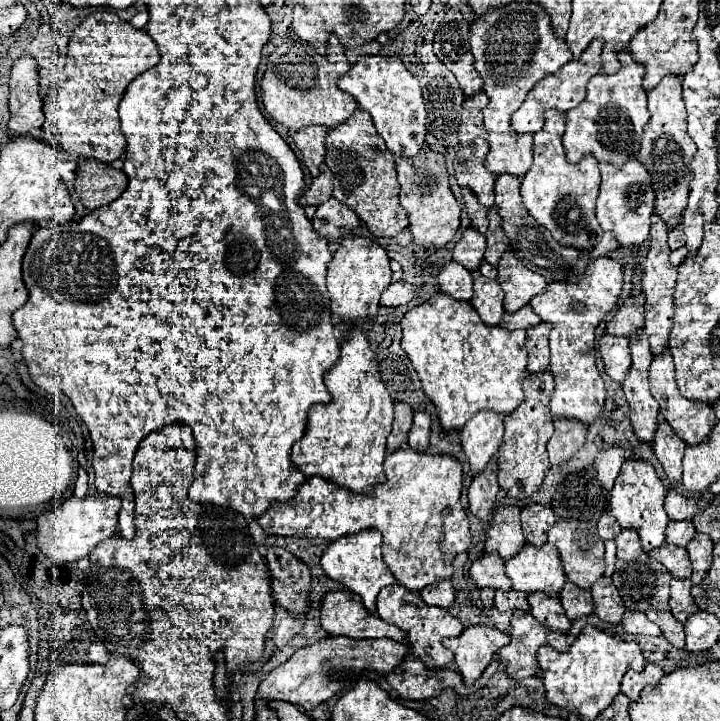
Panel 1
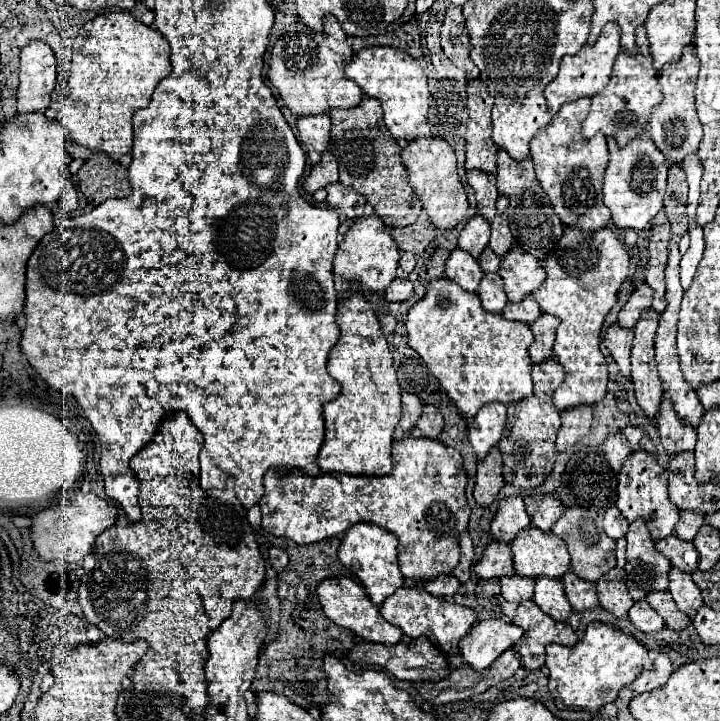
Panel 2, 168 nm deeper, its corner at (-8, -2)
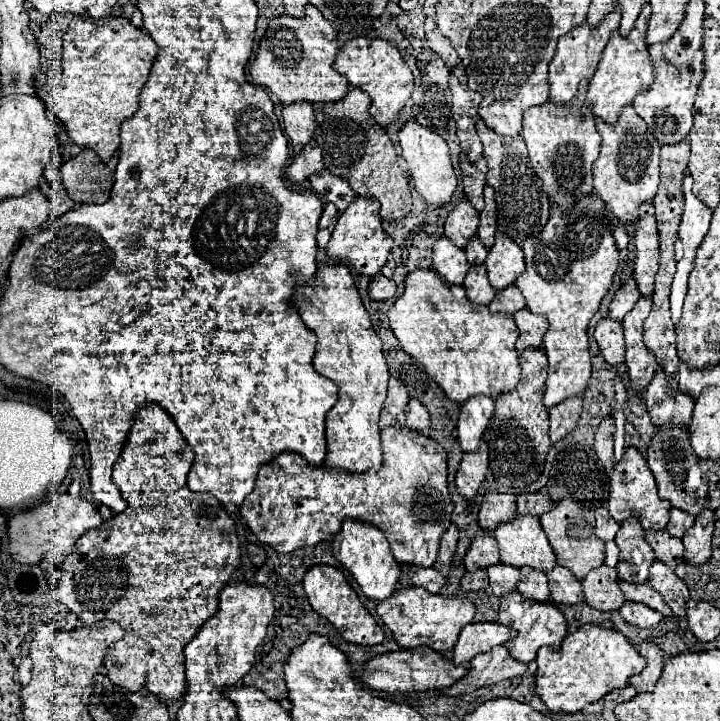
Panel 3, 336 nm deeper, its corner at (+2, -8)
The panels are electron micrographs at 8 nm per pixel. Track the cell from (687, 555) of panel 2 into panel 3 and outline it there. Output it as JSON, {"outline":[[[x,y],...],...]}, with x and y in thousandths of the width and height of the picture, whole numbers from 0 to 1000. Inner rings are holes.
{"outline":[[[899,735],[899,752],[907,760],[913,777],[918,777],[921,782],[926,782],[929,788],[940,788],[940,782],[946,782],[949,777],[949,752],[943,746],[929,743],[924,735],[918,738],[907,738]]]}

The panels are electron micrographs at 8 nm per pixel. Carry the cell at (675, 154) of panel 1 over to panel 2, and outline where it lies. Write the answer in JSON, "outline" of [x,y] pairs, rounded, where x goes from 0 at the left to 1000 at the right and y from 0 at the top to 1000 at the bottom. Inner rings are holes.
{"outline":[[[957,61],[949,69],[943,86],[932,86],[932,89],[921,92],[921,97],[915,97],[913,105],[915,105],[918,122],[921,122],[921,139],[904,155],[901,186],[910,194],[910,200],[915,202],[915,208],[921,208],[929,227],[949,225],[949,219],[954,214],[968,211],[968,202],[976,191],[976,175],[974,175],[974,169],[968,164],[968,153],[965,153],[965,114],[971,105],[971,80],[965,75],[965,64]]]}

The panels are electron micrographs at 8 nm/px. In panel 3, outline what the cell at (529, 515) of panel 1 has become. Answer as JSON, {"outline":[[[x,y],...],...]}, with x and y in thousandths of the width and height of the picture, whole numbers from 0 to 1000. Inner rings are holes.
{"outline":[[[724,685],[718,688],[718,713],[721,716],[746,716],[768,707],[768,693],[760,685]]]}

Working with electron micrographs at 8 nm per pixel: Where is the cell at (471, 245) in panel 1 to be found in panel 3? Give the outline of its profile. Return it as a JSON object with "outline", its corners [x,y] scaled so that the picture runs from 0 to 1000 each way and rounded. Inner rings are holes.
{"outline":[[[643,275],[632,286],[632,291],[624,294],[618,305],[618,327],[638,344],[646,344],[651,330],[660,327],[663,313],[665,313],[665,294],[654,286],[649,275]]]}

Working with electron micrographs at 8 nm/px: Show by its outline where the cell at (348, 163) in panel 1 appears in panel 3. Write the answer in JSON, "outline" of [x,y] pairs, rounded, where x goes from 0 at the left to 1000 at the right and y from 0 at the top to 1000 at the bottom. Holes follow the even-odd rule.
{"outline":[[[499,122],[488,125],[471,141],[435,144],[440,169],[438,194],[449,208],[449,225],[457,239],[479,247],[496,272],[513,272],[526,277],[529,302],[535,308],[551,308],[571,294],[568,250],[554,227],[554,216],[538,183],[524,175],[524,169],[513,161],[513,147],[513,133]]]}

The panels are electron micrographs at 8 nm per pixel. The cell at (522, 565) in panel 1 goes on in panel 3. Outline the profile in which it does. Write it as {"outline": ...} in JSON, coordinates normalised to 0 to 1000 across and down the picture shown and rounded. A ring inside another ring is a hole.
{"outline":[[[740,716],[693,727],[688,735],[688,749],[693,755],[696,779],[713,788],[735,785],[751,793],[765,793],[774,782],[771,766],[751,735],[749,721]]]}

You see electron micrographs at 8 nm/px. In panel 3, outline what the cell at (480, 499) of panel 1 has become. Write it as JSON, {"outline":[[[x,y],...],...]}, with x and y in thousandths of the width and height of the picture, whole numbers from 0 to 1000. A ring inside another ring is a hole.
{"outline":[[[668,613],[660,627],[643,630],[643,638],[632,663],[635,682],[643,685],[646,691],[657,691],[665,682],[665,674],[671,671],[676,652],[679,652],[676,616]]]}

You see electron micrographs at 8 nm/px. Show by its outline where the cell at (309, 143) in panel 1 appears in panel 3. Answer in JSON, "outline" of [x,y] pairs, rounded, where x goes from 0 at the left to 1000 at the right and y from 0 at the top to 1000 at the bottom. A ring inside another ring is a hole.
{"outline":[[[429,141],[401,144],[393,150],[393,178],[407,200],[407,211],[418,211],[429,194],[435,194],[438,166],[435,166],[435,147]]]}

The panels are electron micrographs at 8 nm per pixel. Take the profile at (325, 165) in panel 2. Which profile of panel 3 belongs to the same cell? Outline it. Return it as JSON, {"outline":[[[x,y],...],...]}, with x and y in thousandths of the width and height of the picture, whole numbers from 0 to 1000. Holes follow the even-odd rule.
{"outline":[[[429,197],[418,214],[410,216],[407,227],[396,233],[396,244],[401,247],[404,255],[418,255],[426,250],[426,244],[435,244],[435,239],[449,236],[449,219],[446,219],[446,205],[438,197]]]}

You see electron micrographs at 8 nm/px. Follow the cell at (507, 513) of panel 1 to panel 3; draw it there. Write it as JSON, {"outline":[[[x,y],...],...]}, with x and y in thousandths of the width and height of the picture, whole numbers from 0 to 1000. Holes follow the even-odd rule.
{"outline":[[[676,682],[668,696],[665,707],[665,730],[674,738],[688,738],[688,732],[699,724],[715,721],[715,688],[713,685],[693,685],[693,682]]]}

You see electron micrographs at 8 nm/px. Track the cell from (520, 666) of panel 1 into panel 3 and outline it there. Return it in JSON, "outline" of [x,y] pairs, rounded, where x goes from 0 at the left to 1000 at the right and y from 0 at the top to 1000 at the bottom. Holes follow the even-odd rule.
{"outline":[[[721,821],[704,824],[696,829],[696,843],[693,843],[693,854],[690,863],[701,865],[704,871],[718,874],[718,885],[704,890],[701,896],[710,902],[710,910],[718,918],[735,921],[743,915],[743,907],[751,896],[765,896],[765,899],[779,899],[785,882],[788,882],[788,863],[782,857],[782,852],[776,849],[776,843],[768,835],[740,835],[740,832],[729,832]]]}

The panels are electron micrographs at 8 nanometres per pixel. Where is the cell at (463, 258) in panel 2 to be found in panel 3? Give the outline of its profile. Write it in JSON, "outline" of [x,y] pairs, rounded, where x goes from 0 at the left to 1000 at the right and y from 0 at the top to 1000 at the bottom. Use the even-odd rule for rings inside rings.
{"outline":[[[618,327],[610,330],[601,341],[601,372],[613,386],[618,386],[618,391],[640,397],[651,377],[646,347],[626,338]]]}

